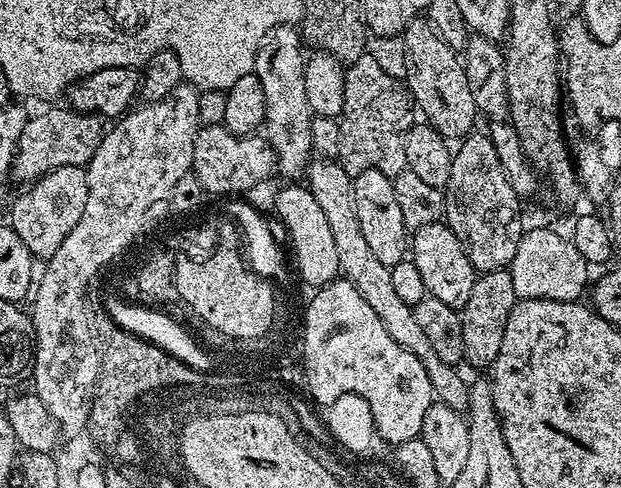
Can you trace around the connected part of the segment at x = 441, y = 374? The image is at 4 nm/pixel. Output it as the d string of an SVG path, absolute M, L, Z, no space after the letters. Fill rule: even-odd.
M315 159L309 163L306 170L306 185L322 207L322 212L329 221L330 232L333 233L334 244L337 245L338 262L343 277L352 282L358 288L359 294L370 308L377 313L382 321L386 332L390 333L396 343L414 356L426 370L430 378L433 395L448 407L458 411L465 411L469 402L469 383L457 373L458 370L446 364L432 347L419 327L411 306L403 303L402 299L395 292L391 282L391 267L382 264L378 256L371 251L366 236L362 233L360 222L357 218L357 197L354 196L353 177L341 168L337 161L331 159Z

